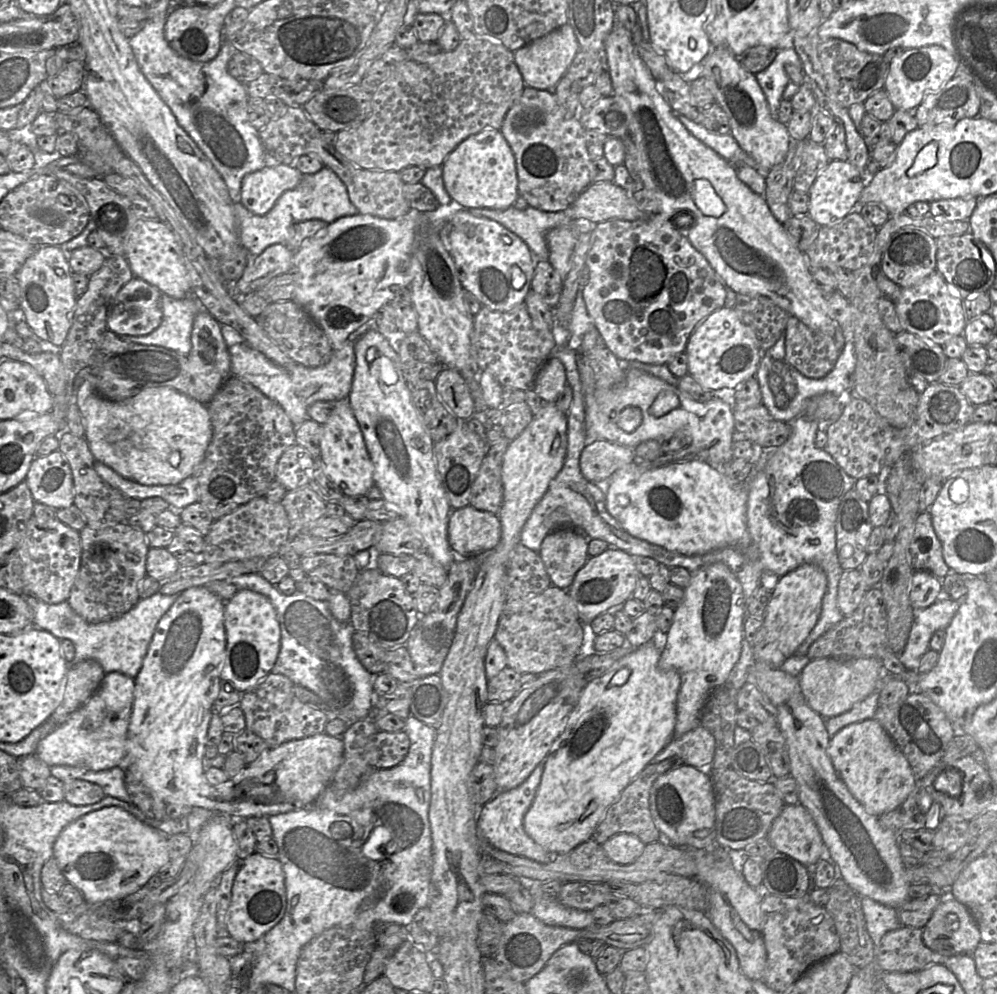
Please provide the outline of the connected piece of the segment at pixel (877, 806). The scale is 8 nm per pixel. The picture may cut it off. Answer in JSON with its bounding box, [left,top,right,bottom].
[827,718,917,816]

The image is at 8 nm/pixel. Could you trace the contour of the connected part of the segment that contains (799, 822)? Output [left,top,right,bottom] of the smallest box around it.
[767,804,826,866]

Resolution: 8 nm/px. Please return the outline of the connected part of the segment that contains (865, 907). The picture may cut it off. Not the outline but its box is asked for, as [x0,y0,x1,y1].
[860,896,901,945]

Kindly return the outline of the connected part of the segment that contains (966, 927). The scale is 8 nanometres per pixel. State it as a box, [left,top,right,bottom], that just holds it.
[922,895,981,956]

